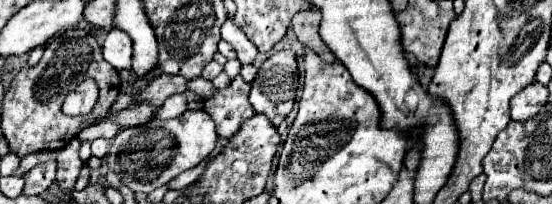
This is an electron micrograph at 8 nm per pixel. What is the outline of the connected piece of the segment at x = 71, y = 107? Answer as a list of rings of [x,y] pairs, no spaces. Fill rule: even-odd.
[[[86,79],[84,83],[78,85],[76,91],[72,91],[64,105],[62,105],[62,113],[64,115],[70,115],[70,117],[76,117],[76,115],[90,115],[94,103],[98,99],[98,87],[92,79]]]

